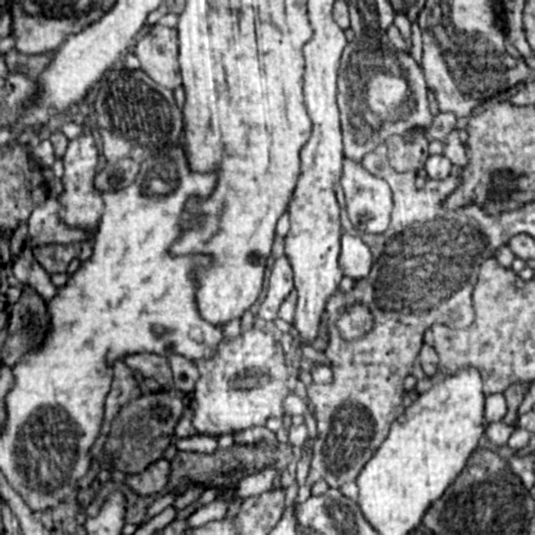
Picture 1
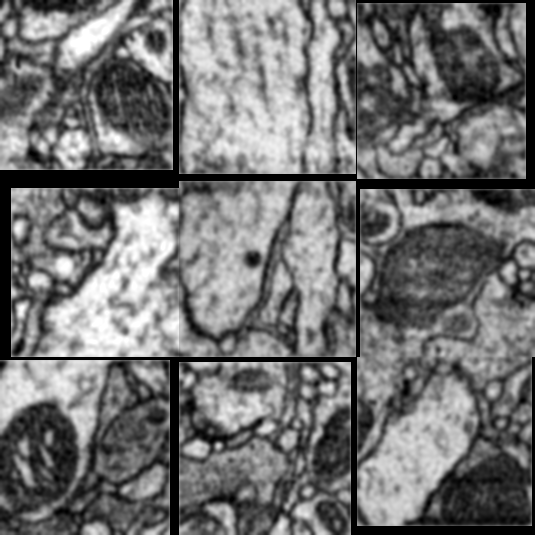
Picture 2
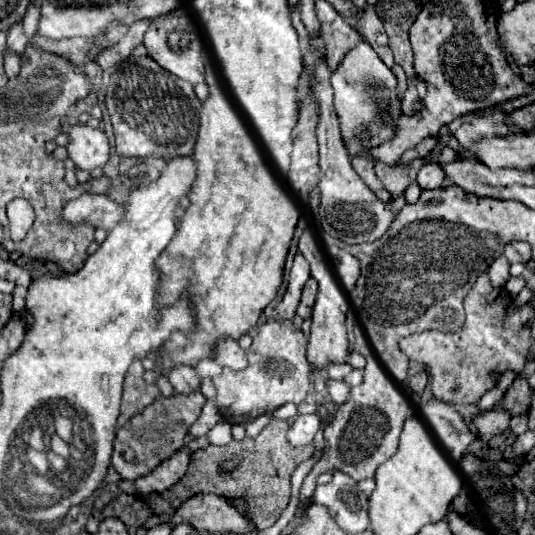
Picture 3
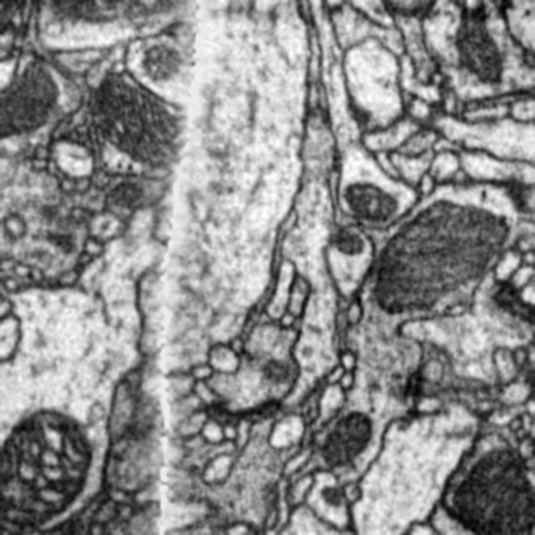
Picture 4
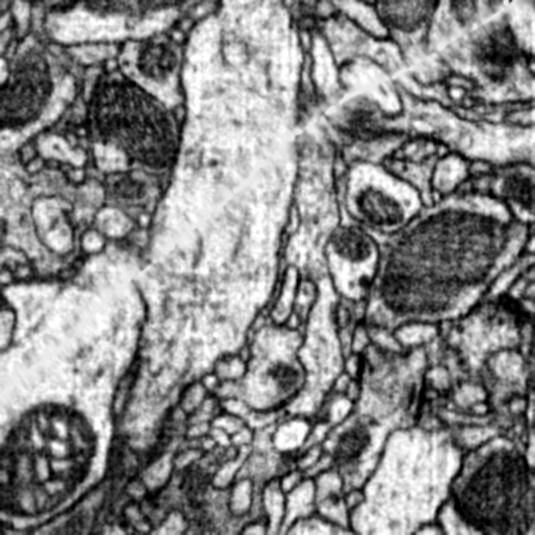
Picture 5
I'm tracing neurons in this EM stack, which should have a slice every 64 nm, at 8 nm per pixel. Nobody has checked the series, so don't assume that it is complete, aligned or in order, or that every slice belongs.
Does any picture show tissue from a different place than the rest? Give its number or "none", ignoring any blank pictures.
none

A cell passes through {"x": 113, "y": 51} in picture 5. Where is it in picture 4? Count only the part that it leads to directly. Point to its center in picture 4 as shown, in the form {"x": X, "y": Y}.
{"x": 78, "y": 63}

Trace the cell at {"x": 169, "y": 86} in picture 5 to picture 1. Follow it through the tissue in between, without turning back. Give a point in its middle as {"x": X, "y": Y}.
{"x": 158, "y": 51}

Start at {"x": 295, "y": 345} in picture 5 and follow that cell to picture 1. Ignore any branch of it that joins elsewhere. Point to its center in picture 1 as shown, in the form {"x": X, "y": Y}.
{"x": 245, "y": 385}

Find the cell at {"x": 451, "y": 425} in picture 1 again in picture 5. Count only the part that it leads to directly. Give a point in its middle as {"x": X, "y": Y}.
{"x": 416, "y": 471}

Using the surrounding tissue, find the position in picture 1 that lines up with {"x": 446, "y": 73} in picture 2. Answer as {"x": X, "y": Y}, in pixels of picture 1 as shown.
{"x": 455, "y": 71}

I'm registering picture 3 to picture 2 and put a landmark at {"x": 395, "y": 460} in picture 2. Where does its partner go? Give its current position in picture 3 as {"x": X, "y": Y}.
{"x": 414, "y": 459}

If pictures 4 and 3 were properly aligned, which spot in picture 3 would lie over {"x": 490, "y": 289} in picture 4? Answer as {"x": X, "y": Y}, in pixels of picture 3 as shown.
{"x": 481, "y": 302}

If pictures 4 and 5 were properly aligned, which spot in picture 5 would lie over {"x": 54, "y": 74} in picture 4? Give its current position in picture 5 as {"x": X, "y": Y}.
{"x": 49, "y": 70}

